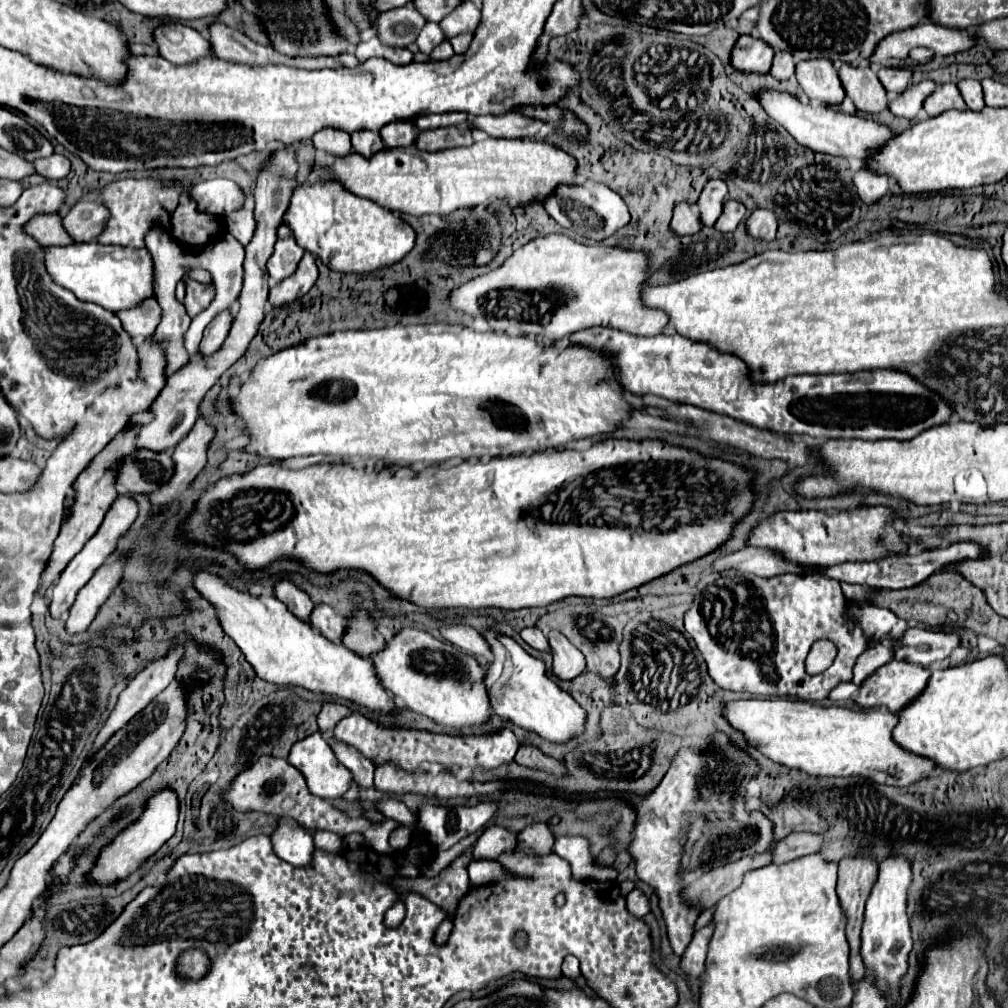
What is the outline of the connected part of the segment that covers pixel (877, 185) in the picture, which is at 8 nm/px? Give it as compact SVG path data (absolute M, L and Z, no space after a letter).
M862 167L862 169L858 169L858 171L854 173L854 185L856 185L858 193L860 193L860 199L862 199L866 205L874 205L874 203L880 201L880 199L888 193L888 189L890 189L886 175L876 175L876 173L868 171L866 167Z

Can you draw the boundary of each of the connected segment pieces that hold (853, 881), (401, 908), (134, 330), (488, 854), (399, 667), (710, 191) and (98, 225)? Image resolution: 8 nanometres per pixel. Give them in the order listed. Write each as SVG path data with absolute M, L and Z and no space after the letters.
M846 857L840 861L836 895L840 899L840 905L844 907L844 917L846 917L846 939L850 943L850 979L852 979L854 991L858 987L858 981L864 977L864 965L860 959L860 929L862 929L862 921L864 921L864 905L876 883L876 877L878 877L878 865L872 859Z
M398 900L384 916L384 924L388 928L398 927L405 918L405 906L401 900Z
M144 299L140 307L130 307L128 311L116 311L116 317L122 321L124 331L132 339L144 339L156 331L160 322L161 309L154 299Z
M488 827L478 843L474 845L474 861L478 859L498 859L502 853L510 853L516 849L516 835L506 831L504 827Z
M402 629L384 651L372 655L376 673L396 701L414 713L426 715L450 729L482 727L492 717L492 705L484 687L484 669L458 647L432 637L426 631Z
M710 179L702 189L696 205L700 209L700 223L712 227L722 213L722 203L726 197L726 183L720 179Z
M78 201L68 213L62 215L62 223L64 223L64 229L72 235L72 241L92 241L94 237L98 237L104 229L108 221L108 209L96 201Z

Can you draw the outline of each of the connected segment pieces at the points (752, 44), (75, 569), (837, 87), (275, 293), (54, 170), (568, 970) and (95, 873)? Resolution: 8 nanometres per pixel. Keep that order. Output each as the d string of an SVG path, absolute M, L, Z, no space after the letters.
M742 35L730 55L730 63L738 73L768 73L772 65L772 49L760 41L752 39L748 35Z
M118 495L116 501L112 503L110 511L106 513L104 517L104 523L100 525L100 529L96 531L96 535L84 545L84 549L68 563L68 567L62 571L60 579L54 583L52 587L52 601L50 601L50 615L52 617L66 617L66 613L70 611L74 599L76 599L76 593L90 581L90 577L94 575L94 571L106 561L106 557L114 551L116 547L116 541L128 531L128 527L132 525L132 521L136 519L138 515L138 507L136 507L136 501L130 499L128 495Z
M828 59L800 61L796 65L796 79L810 101L838 105L846 95L838 79L838 73L832 67L832 61Z
M306 251L296 273L270 289L270 305L280 307L280 305L290 303L290 301L294 301L294 299L298 299L310 291L310 287L318 279L318 267L314 261L316 261L314 255Z
M50 155L50 157L44 157L44 159L36 159L34 161L34 167L36 167L36 173L42 175L44 179L62 179L68 175L70 171L70 161L64 157L64 155Z
M568 955L562 963L562 973L568 975L572 981L576 981L580 977L580 967L578 967L578 959L574 955Z
M164 787L146 801L140 817L134 823L124 827L106 847L102 847L98 859L94 861L94 867L90 869L88 875L84 875L84 883L118 883L120 879L126 879L128 875L136 873L140 865L174 835L176 823L178 823L178 795L174 793L174 789Z

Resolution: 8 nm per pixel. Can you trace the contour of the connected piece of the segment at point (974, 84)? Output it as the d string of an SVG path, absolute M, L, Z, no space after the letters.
M964 79L958 83L958 89L968 105L968 109L972 111L980 111L986 103L984 103L984 95L982 95L982 85L980 81L974 81L974 79Z

